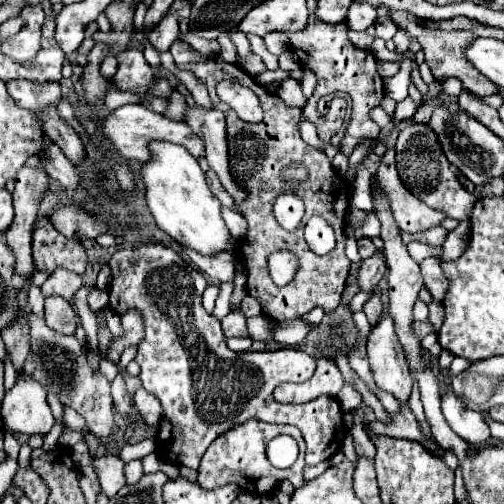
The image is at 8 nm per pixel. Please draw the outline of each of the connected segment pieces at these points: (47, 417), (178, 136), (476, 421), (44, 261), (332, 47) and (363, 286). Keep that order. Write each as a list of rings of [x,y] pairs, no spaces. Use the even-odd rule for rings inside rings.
[[[18,373],[14,387],[2,401],[2,417],[6,429],[14,433],[48,433],[54,425],[52,411],[46,403],[46,389],[30,375]]]
[[[122,105],[114,111],[108,113],[108,117],[100,119],[100,131],[102,135],[110,141],[110,145],[116,147],[116,151],[128,159],[128,161],[138,161],[144,163],[150,155],[146,155],[146,143],[160,139],[160,141],[170,141],[170,143],[178,143],[182,147],[186,147],[194,157],[204,155],[204,147],[202,141],[198,137],[192,135],[192,131],[186,127],[184,121],[172,121],[160,113],[150,111],[144,105]]]
[[[448,391],[442,399],[442,413],[452,427],[456,435],[460,435],[470,445],[484,445],[490,439],[490,429],[486,425],[486,419],[482,413],[470,411],[468,407],[462,407],[458,399],[454,399],[454,393]]]
[[[48,217],[36,221],[36,229],[32,233],[32,257],[36,269],[46,271],[48,275],[58,267],[82,275],[88,263],[86,247],[78,239],[60,235]]]
[[[310,19],[302,31],[290,31],[288,39],[290,39],[292,51],[304,63],[304,67],[314,71],[316,77],[318,77],[318,85],[316,85],[312,97],[306,101],[304,117],[310,123],[318,125],[316,103],[320,101],[320,97],[334,93],[334,91],[346,91],[352,97],[352,117],[350,117],[348,131],[346,131],[346,135],[340,143],[340,151],[348,155],[360,139],[378,137],[380,127],[368,117],[368,111],[372,107],[376,107],[380,103],[380,99],[384,97],[384,83],[382,83],[382,77],[378,75],[374,55],[370,51],[356,49],[350,43],[346,23],[334,23],[332,25],[332,23],[324,23],[324,21],[318,21],[318,19]]]
[[[376,251],[372,257],[362,261],[362,265],[358,269],[358,275],[356,275],[358,289],[372,293],[376,289],[376,285],[380,283],[380,279],[384,277],[384,271],[386,271],[384,255],[382,255],[382,251]]]

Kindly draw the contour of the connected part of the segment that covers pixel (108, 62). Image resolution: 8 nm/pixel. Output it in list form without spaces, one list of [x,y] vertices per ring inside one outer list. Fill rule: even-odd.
[[[106,57],[104,63],[102,63],[102,67],[100,67],[102,77],[104,77],[104,79],[112,79],[112,77],[116,75],[116,71],[118,71],[118,61],[116,61],[116,57]]]

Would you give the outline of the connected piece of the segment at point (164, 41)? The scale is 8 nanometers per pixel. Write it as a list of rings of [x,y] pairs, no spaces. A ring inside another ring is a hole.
[[[166,15],[158,25],[148,33],[148,41],[158,51],[168,51],[178,35],[178,19],[174,15]]]

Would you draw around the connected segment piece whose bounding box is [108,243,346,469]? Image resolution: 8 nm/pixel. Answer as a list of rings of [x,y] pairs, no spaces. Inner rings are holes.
[[[146,243],[134,249],[120,249],[112,255],[110,269],[112,269],[112,281],[108,285],[108,295],[110,295],[108,307],[118,315],[126,311],[138,311],[144,319],[146,337],[136,345],[138,351],[134,361],[140,365],[140,379],[144,389],[154,397],[158,397],[164,409],[164,419],[158,427],[158,437],[156,437],[156,455],[162,461],[198,469],[204,451],[218,435],[222,435],[222,431],[228,431],[230,427],[244,423],[244,419],[252,419],[252,417],[266,423],[296,425],[306,441],[306,465],[318,465],[320,461],[326,461],[336,451],[340,451],[346,431],[344,431],[342,407],[334,397],[320,395],[318,399],[300,405],[282,405],[272,397],[272,391],[280,383],[286,381],[300,383],[312,377],[316,363],[308,353],[292,347],[278,349],[278,351],[264,351],[264,353],[236,353],[228,349],[226,337],[220,329],[220,321],[202,309],[200,299],[202,299],[202,291],[208,285],[204,273],[188,265],[170,247]],[[170,311],[188,313],[192,317],[192,327],[174,327],[170,319]]]

